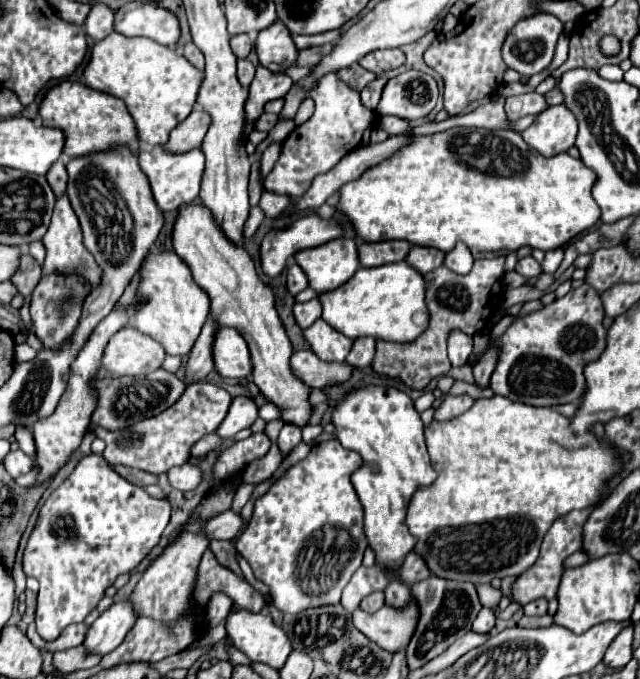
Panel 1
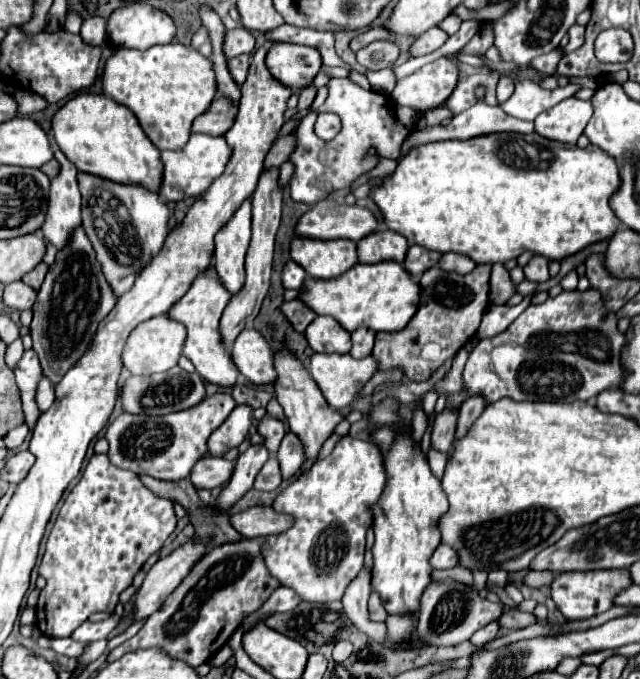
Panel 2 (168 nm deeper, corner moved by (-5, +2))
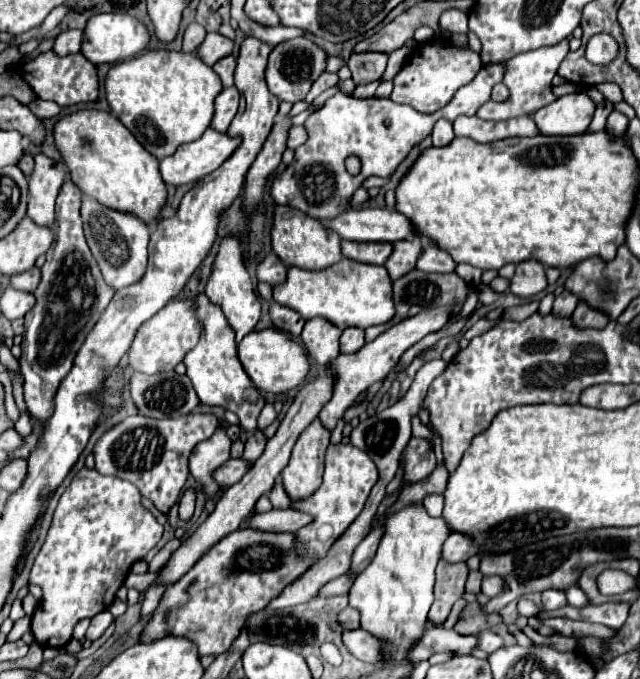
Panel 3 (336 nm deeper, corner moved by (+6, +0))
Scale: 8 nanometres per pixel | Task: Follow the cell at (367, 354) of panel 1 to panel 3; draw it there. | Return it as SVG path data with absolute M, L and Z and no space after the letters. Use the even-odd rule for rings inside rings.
M356 327L344 329L342 331L342 337L340 337L340 353L354 353L364 343L366 341L364 341L364 331L362 329L356 329Z

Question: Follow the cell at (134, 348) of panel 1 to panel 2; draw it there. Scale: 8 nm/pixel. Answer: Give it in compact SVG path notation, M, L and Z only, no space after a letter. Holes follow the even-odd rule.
M159 315L153 319L147 319L139 323L131 335L127 337L125 349L123 349L123 367L127 367L133 375L153 375L153 373L165 373L171 367L177 365L181 357L181 345L185 341L185 327L177 321L173 321L167 315Z

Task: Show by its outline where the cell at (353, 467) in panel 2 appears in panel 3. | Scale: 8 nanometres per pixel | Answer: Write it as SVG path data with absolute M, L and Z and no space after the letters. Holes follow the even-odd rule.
M336 443L336 445L328 445L326 449L326 469L324 469L324 483L320 485L320 489L304 499L304 501L294 501L292 507L306 511L314 517L314 521L306 527L302 527L296 535L298 535L298 543L296 549L300 555L308 555L314 561L322 559L330 545L348 529L348 525L360 515L360 511L364 509L364 503L372 491L372 487L378 481L378 469L374 465L374 461L360 451L358 447L354 447L352 443Z

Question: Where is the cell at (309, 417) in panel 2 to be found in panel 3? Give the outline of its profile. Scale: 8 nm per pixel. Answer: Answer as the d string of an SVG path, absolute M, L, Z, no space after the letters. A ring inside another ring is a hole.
M314 419L298 437L288 467L282 469L282 485L292 501L306 499L320 487L324 471L324 453L330 443L330 431Z

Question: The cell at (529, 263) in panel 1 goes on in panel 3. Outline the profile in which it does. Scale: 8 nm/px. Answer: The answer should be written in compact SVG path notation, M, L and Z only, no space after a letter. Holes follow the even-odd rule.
M528 259L528 261L522 261L520 265L516 265L516 273L510 279L510 293L514 293L516 297L522 297L522 299L532 299L546 287L548 287L546 267L540 261Z

